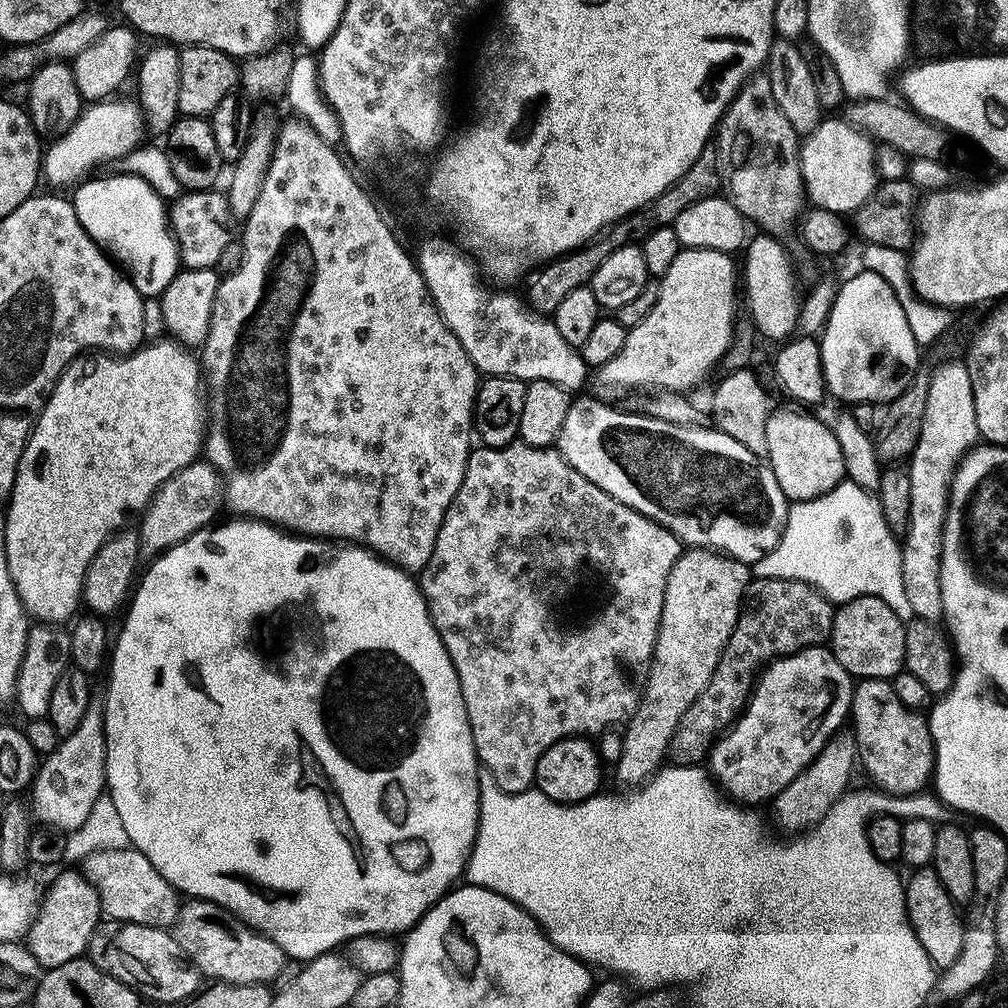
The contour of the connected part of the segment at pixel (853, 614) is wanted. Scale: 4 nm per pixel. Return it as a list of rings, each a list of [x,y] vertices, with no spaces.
[[[859,596],[850,602],[839,605],[832,613],[832,635],[830,637],[830,650],[834,654],[834,658],[838,658],[841,666],[848,671],[848,675],[853,678],[863,678],[865,680],[886,680],[891,681],[904,668],[904,655],[906,654],[906,630],[904,629],[905,621],[898,618],[898,614],[894,614],[894,610],[890,610],[890,606],[886,606],[886,602],[882,602],[882,598],[874,598],[873,596]]]

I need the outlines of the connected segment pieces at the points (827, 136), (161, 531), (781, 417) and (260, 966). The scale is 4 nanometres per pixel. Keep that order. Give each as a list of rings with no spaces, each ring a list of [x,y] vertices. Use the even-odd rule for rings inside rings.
[[[843,118],[821,119],[820,125],[803,137],[800,174],[807,199],[815,207],[851,214],[871,198],[878,183],[873,141]]]
[[[207,462],[186,466],[178,470],[178,474],[162,482],[162,486],[138,520],[141,557],[151,562],[166,550],[178,546],[178,542],[190,538],[200,528],[209,527],[213,523],[212,503],[218,500],[221,492],[222,484],[218,479],[218,473]]]
[[[773,411],[766,422],[767,463],[789,501],[813,500],[845,479],[842,446],[827,423],[800,412]]]
[[[188,898],[176,912],[174,939],[176,947],[186,957],[189,965],[201,977],[222,984],[267,984],[271,985],[284,972],[286,957],[273,940],[253,932],[247,926],[227,928],[215,920],[217,909],[207,900]]]

